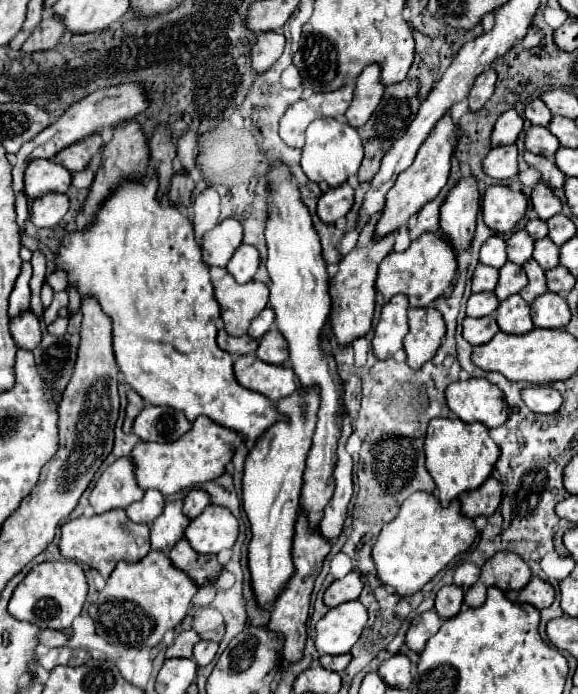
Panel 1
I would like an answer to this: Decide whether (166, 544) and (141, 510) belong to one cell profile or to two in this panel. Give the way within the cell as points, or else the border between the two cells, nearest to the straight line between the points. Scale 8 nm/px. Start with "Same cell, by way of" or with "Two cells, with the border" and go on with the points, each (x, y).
Two cells, with the border (151, 526), (151, 524), (164, 512), (164, 507), (166, 506), (167, 502)

